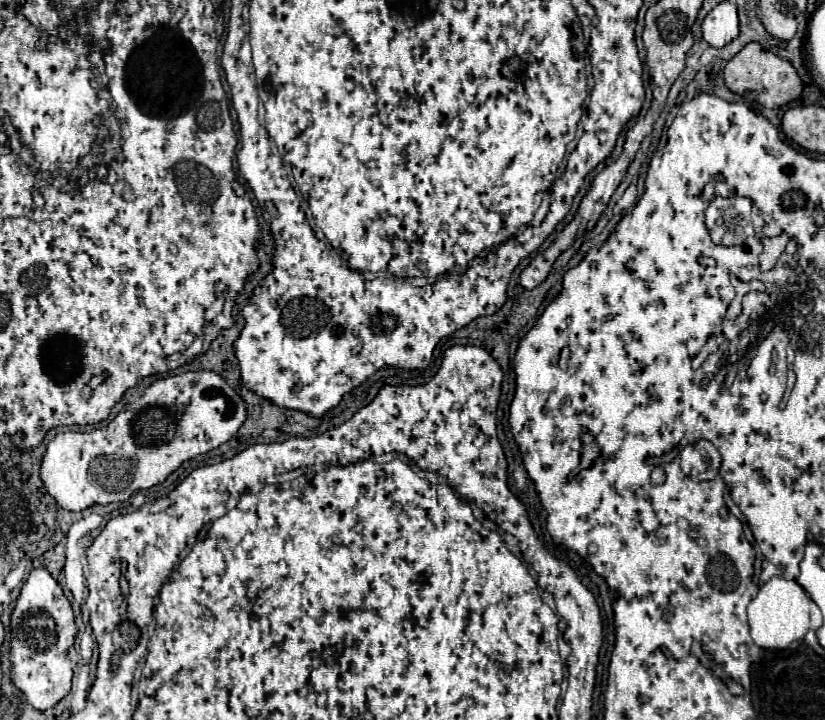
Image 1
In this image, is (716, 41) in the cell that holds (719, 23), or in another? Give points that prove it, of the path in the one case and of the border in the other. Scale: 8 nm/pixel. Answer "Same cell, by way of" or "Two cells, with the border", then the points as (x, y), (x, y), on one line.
Same cell, by way of (719, 32)

